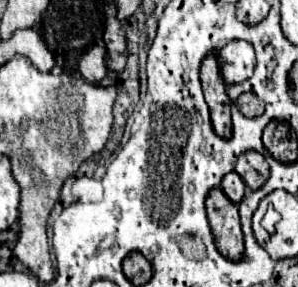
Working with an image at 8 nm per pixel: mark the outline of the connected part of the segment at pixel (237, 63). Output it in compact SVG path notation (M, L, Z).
M231 41L219 49L219 69L227 87L243 83L253 75L255 51L247 41Z

